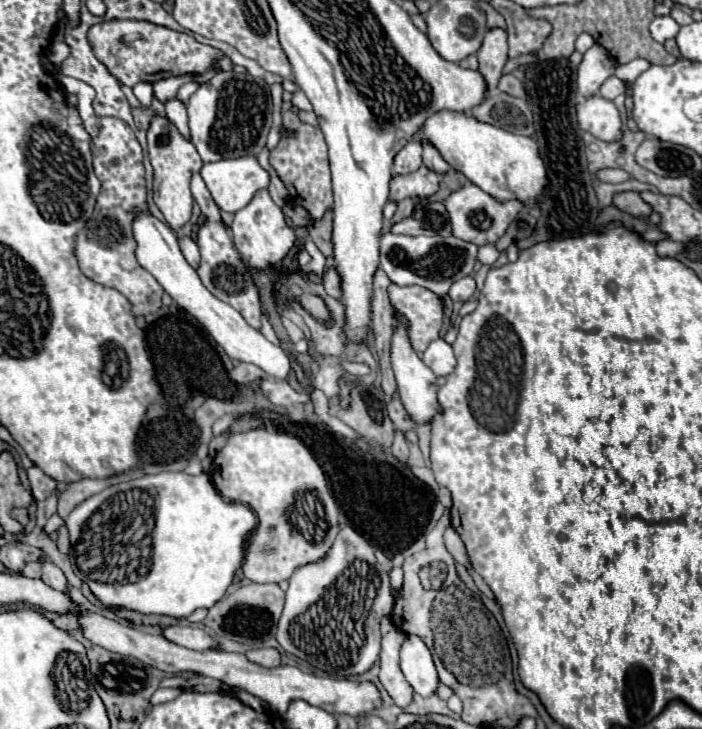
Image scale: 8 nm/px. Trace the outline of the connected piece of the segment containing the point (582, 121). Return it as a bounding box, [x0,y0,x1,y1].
[577,94,623,142]

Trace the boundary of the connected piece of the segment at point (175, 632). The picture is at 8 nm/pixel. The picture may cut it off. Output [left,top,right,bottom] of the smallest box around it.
[161,624,215,650]

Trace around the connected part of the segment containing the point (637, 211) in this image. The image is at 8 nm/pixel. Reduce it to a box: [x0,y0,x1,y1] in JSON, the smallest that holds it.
[615,192,651,218]

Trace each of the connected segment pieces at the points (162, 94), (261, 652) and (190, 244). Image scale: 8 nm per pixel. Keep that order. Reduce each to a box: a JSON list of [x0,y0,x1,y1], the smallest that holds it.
[[153,76,193,102],[247,648,281,668],[177,236,199,268]]

